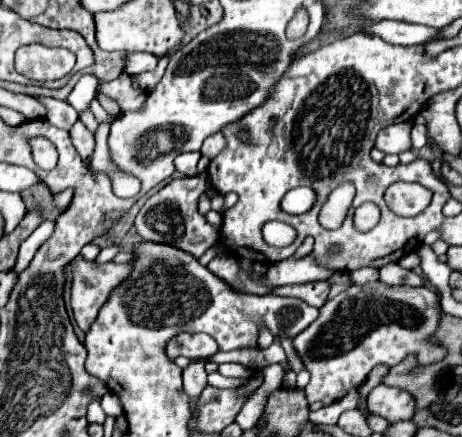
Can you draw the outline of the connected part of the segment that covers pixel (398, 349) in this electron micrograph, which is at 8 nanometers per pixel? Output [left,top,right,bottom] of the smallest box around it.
[294,282,446,404]

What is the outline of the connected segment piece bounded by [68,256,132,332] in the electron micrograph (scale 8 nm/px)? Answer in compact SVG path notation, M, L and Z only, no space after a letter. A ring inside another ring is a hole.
M78 256L68 264L68 268L72 270L70 302L76 324L82 328L82 332L88 332L96 320L96 314L100 312L100 306L108 302L108 294L112 294L112 290L124 282L132 266L116 262L96 264L94 260L84 260Z

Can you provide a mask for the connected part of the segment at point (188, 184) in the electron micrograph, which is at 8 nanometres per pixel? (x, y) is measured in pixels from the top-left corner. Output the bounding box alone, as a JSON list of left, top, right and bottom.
[134,174,218,258]

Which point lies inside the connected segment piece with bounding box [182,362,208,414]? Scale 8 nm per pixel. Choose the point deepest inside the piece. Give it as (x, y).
(194, 375)

